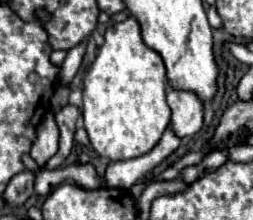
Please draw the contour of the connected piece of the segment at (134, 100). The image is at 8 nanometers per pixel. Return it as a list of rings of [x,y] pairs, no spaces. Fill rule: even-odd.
[[[132,16],[108,28],[104,38],[106,40],[100,46],[96,60],[92,62],[88,74],[84,76],[82,118],[84,118],[84,128],[90,136],[90,144],[100,156],[110,160],[128,160],[150,152],[168,126],[172,112],[168,112],[168,102],[166,102],[166,68],[162,56],[144,44],[140,26]]]

